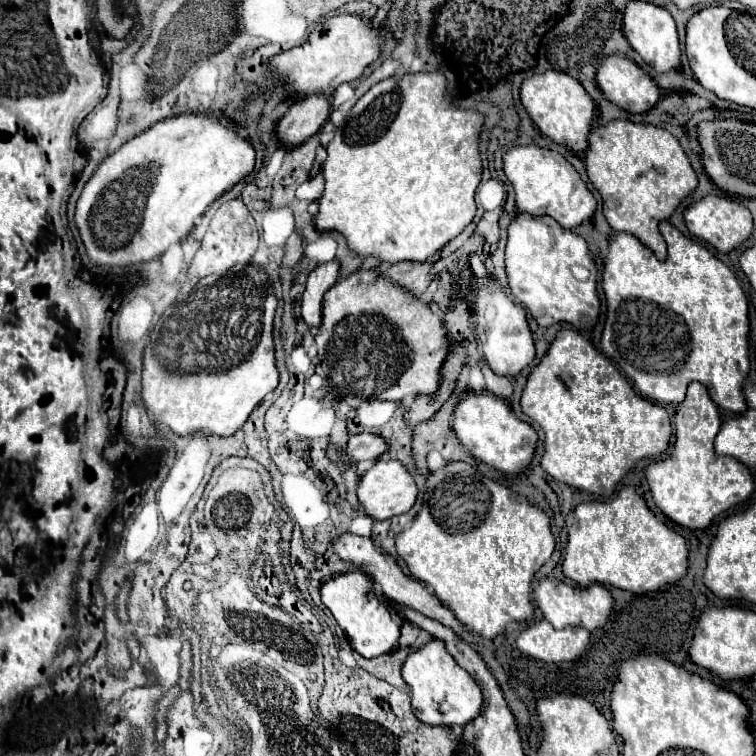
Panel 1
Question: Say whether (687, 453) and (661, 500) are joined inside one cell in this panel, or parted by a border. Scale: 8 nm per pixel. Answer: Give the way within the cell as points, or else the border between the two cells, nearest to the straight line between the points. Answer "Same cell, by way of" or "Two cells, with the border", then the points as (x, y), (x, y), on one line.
Same cell, by way of (672, 502)

